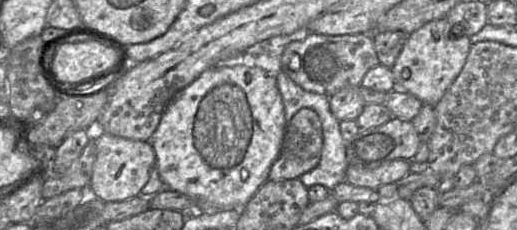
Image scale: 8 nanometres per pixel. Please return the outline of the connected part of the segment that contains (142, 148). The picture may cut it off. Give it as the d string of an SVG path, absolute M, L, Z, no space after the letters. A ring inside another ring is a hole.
M103 130L93 132L92 138L95 139L97 155L87 196L97 197L104 202L115 202L140 195L156 164L156 155L150 141L127 139Z

